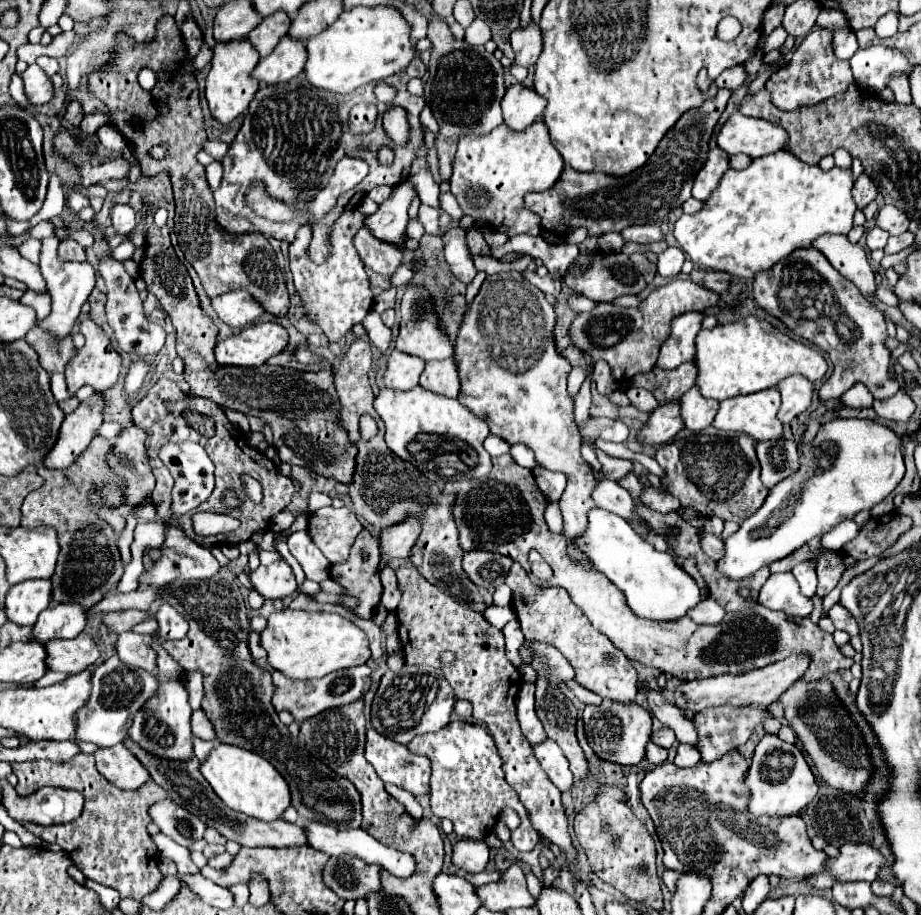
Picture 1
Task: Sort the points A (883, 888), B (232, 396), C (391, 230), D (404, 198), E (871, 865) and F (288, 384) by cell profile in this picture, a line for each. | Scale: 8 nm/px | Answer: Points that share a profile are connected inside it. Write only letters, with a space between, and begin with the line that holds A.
A
B F
C D
E

